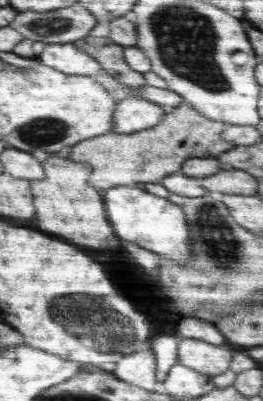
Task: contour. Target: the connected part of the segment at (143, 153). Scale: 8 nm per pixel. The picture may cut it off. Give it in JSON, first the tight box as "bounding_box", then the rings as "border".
{"bounding_box":[69,101,232,191],"border":[[[186,101],[167,110],[164,118],[154,127],[131,134],[112,131],[91,137],[72,146],[69,158],[76,163],[92,166],[88,183],[102,191],[116,186],[132,186],[136,183],[161,182],[167,175],[176,173],[182,164],[192,158],[216,158],[232,149],[232,143],[224,141],[221,133],[226,124],[212,121],[200,115]]]}

